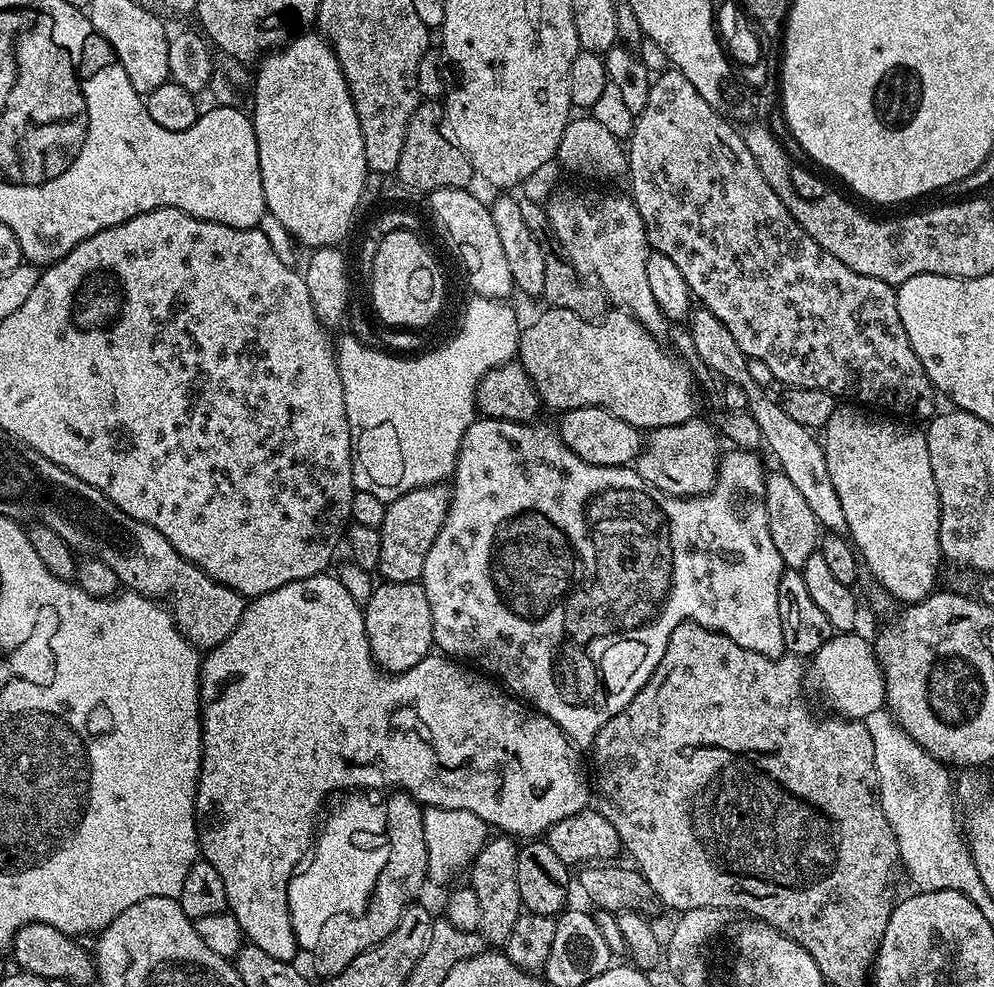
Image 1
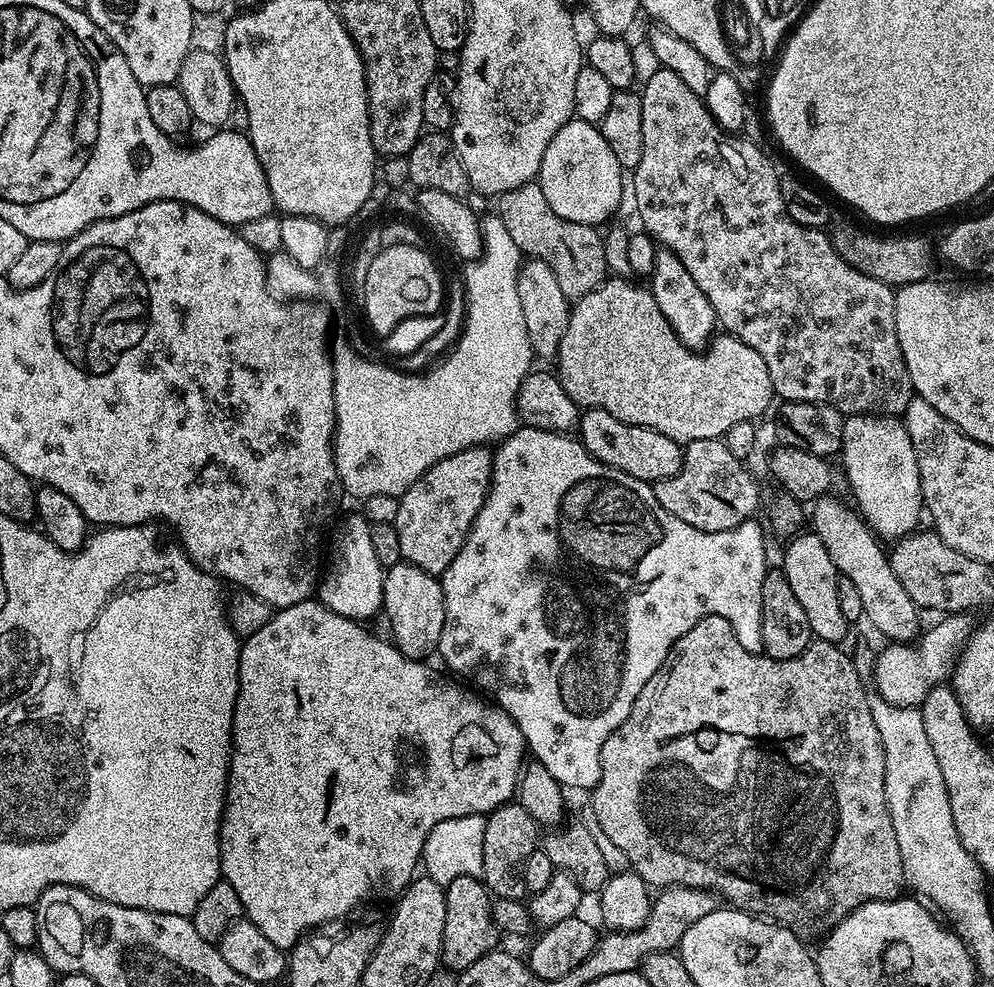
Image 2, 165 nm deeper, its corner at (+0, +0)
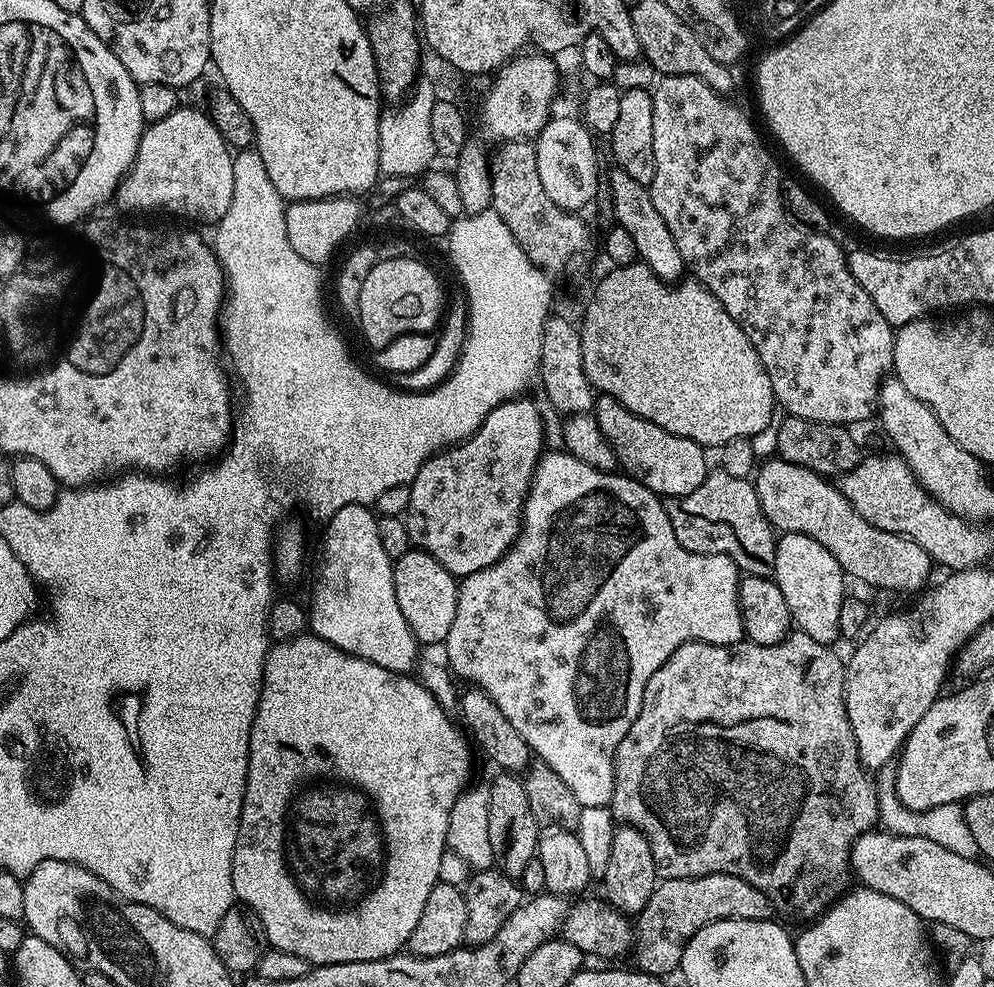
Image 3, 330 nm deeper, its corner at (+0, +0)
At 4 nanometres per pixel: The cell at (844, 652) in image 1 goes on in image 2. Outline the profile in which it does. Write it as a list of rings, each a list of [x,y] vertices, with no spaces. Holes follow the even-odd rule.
[[[967,611],[945,615],[941,624],[925,631],[919,637],[920,648],[912,649],[908,642],[888,642],[877,651],[872,684],[878,694],[896,707],[917,708],[923,704],[926,694],[936,684],[943,684],[951,677],[968,637],[974,631],[974,623]]]

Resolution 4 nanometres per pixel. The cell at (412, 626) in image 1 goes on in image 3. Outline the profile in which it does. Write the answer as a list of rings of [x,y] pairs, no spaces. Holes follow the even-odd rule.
[[[410,550],[394,561],[392,577],[396,583],[398,610],[421,645],[443,645],[456,613],[457,577],[444,569],[442,562],[423,550]]]

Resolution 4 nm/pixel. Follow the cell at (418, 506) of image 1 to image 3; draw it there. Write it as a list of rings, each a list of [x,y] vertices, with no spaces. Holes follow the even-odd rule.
[[[524,399],[507,400],[490,410],[473,436],[437,451],[412,479],[411,535],[423,551],[438,558],[457,578],[499,560],[520,534],[522,497],[530,479],[528,467],[546,448],[544,420],[539,410]]]

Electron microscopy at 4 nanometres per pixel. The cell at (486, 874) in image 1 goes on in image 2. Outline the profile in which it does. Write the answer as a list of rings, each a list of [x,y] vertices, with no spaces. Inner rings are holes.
[[[509,802],[487,813],[482,849],[482,879],[493,897],[501,900],[523,901],[526,896],[522,866],[532,852],[537,851],[538,825],[518,802]]]

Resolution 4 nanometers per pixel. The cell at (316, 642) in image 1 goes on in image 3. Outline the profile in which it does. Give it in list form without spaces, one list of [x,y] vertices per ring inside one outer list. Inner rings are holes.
[[[311,634],[295,636],[290,641],[269,647],[268,657],[264,659],[264,685],[250,730],[247,795],[250,797],[251,807],[253,804],[254,807],[260,808],[264,804],[265,816],[261,820],[252,820],[249,824],[247,821],[240,825],[232,859],[232,891],[235,899],[246,906],[247,911],[258,921],[263,939],[268,939],[267,943],[271,947],[286,954],[298,954],[298,958],[307,960],[309,965],[366,962],[383,956],[397,955],[407,945],[414,926],[418,924],[422,906],[426,904],[430,890],[434,890],[438,883],[438,866],[446,849],[447,822],[451,808],[469,783],[469,741],[458,727],[457,721],[451,720],[452,716],[438,704],[430,690],[424,688],[419,679],[411,680],[412,678],[411,675],[391,672],[357,656],[351,656],[322,637]],[[332,776],[361,788],[372,799],[372,808],[339,808],[338,805],[332,804]],[[288,780],[292,784],[300,780],[301,786],[304,787],[300,792],[300,804],[304,809],[300,812],[300,825],[292,832],[293,840],[288,840],[283,824],[284,807],[288,804]]]

